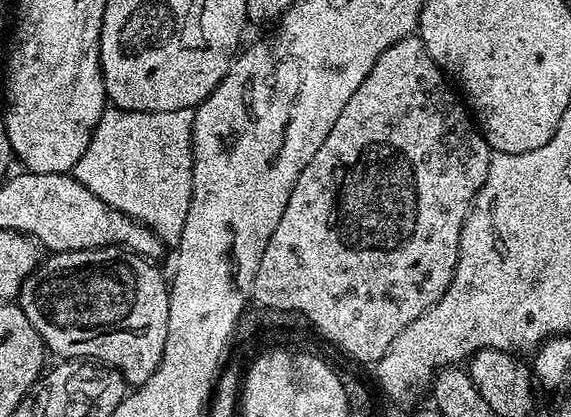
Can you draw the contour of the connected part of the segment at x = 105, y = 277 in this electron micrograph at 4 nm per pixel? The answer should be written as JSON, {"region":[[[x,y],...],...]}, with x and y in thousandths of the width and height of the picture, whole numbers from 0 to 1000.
{"region":[[[208,590],[117,600],[107,609],[91,604],[39,681],[32,729],[89,847],[93,839],[112,863],[159,863],[194,878],[217,904],[226,928],[236,930],[270,902],[291,825],[298,686],[273,638],[278,635],[271,626],[214,600]]]}

